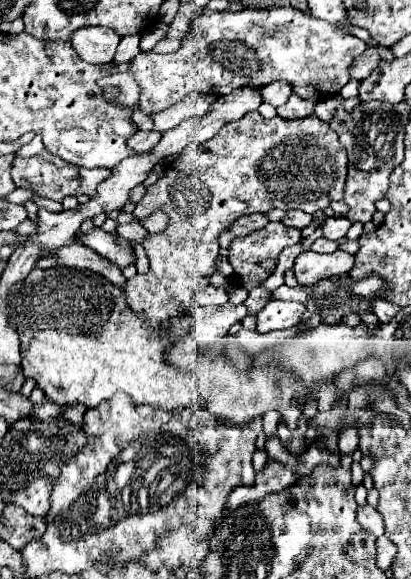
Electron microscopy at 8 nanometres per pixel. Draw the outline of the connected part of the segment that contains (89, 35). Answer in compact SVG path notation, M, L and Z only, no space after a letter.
M81 27L71 33L71 45L89 63L111 63L119 45L119 35L107 27Z

